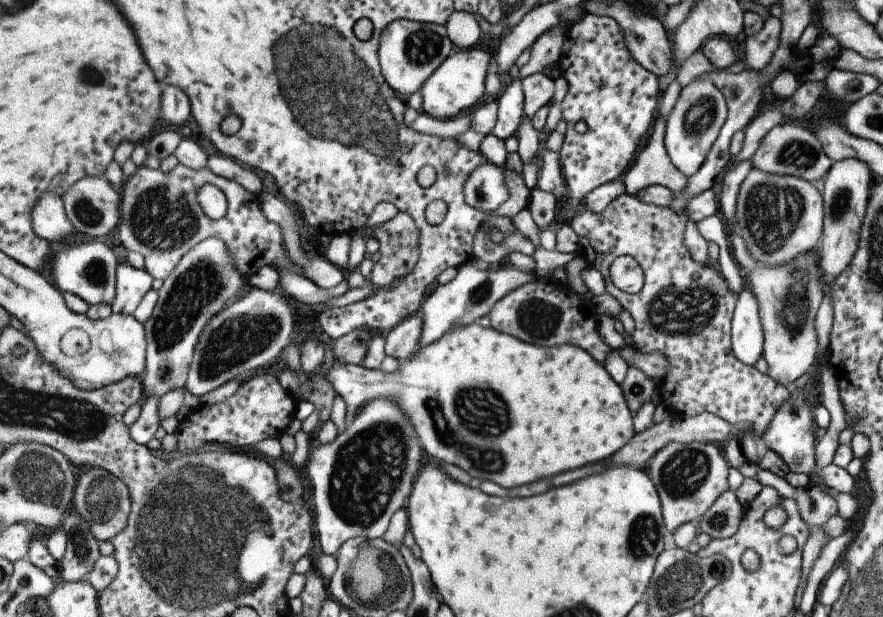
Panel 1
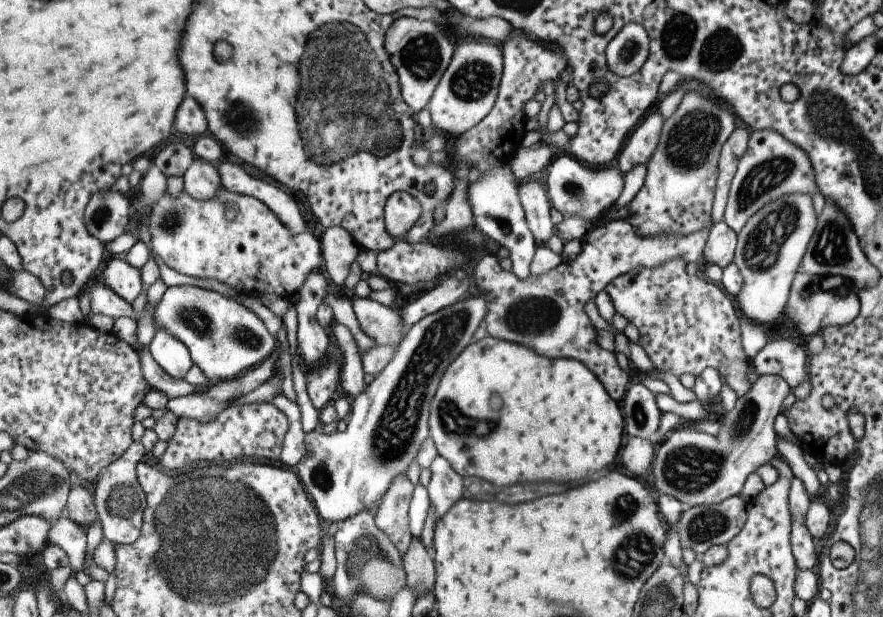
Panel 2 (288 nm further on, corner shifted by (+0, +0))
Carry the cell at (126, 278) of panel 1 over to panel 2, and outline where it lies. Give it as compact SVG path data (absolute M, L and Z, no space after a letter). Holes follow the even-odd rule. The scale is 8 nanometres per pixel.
M121 258L109 262L109 266L103 270L103 282L131 304L135 304L137 298L145 292L143 272Z

